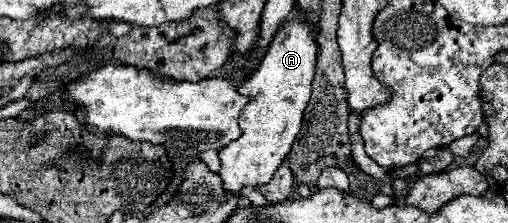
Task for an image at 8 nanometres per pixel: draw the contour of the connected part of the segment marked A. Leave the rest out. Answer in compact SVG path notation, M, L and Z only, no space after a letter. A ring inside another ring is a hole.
M296 16L280 32L276 32L260 66L238 88L238 92L248 96L250 102L240 112L242 136L222 148L218 154L222 164L218 172L224 188L222 200L238 196L246 186L256 188L268 184L268 180L272 180L274 172L292 150L292 144L302 126L304 108L310 100L316 54L318 46L314 42L312 28L308 28L308 22L304 18Z

